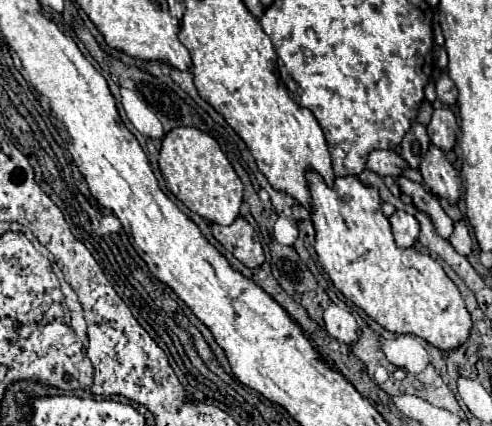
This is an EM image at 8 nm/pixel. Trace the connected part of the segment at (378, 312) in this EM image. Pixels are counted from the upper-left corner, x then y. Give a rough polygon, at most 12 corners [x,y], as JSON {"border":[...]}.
{"border":[[307,171],[315,251],[391,333],[449,351],[473,321],[443,267],[397,247],[375,187]]}

